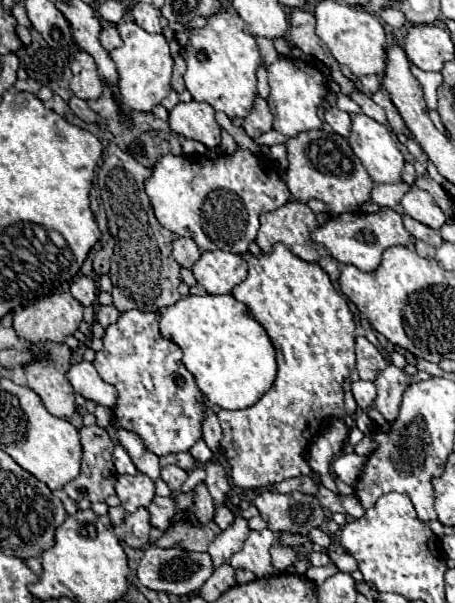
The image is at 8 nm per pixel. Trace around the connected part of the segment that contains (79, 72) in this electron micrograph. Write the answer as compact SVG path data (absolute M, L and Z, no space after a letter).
M79 50L71 62L71 72L73 72L73 78L70 81L70 88L73 90L73 94L81 100L97 100L103 92L103 82L97 74L97 68L95 68L95 62L93 58Z

